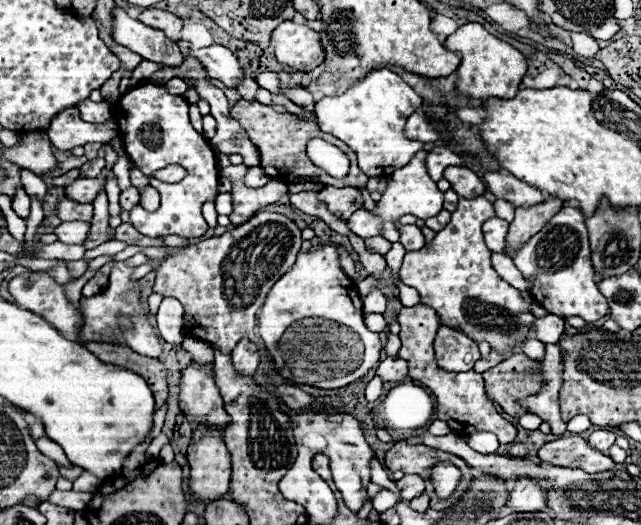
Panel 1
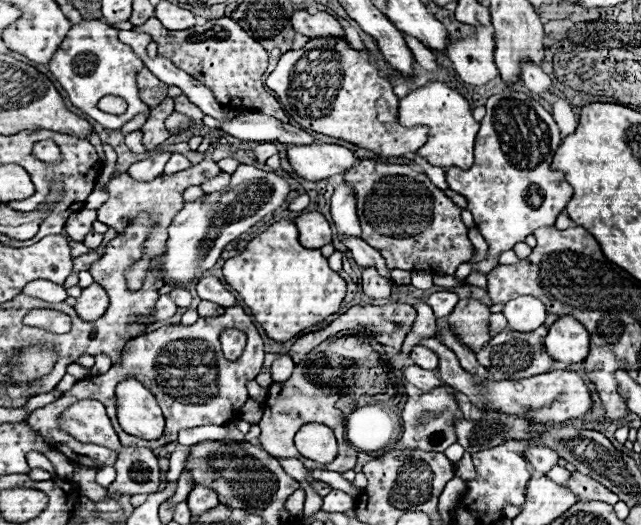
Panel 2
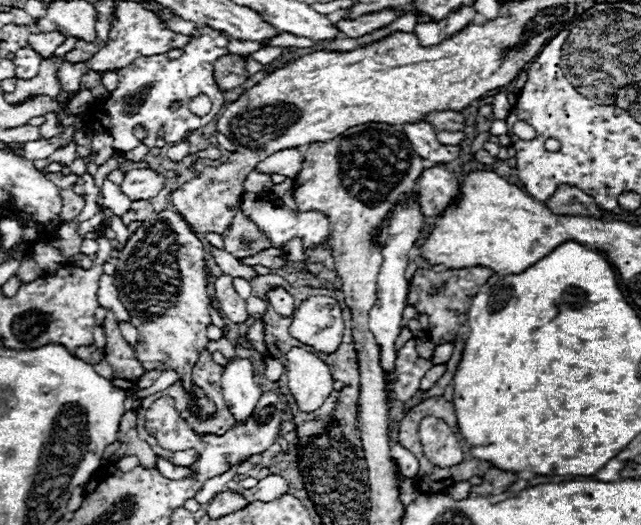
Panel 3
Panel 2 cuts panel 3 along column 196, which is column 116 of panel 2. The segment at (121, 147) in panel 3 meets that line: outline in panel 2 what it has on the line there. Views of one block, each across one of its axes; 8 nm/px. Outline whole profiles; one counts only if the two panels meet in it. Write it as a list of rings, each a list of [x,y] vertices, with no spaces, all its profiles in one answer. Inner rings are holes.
[[[82,20],[80,24],[72,24],[64,42],[60,44],[60,50],[56,50],[56,54],[48,62],[48,68],[54,74],[54,78],[68,92],[70,102],[76,108],[80,108],[84,114],[88,114],[92,120],[96,120],[98,124],[110,130],[122,128],[138,112],[148,112],[148,106],[138,96],[138,88],[134,80],[136,70],[142,66],[144,64],[136,58],[132,48],[128,48],[128,44],[122,44],[118,40],[118,30],[100,20]],[[106,94],[122,96],[128,102],[126,114],[110,116],[106,112],[100,112],[98,100]]]

